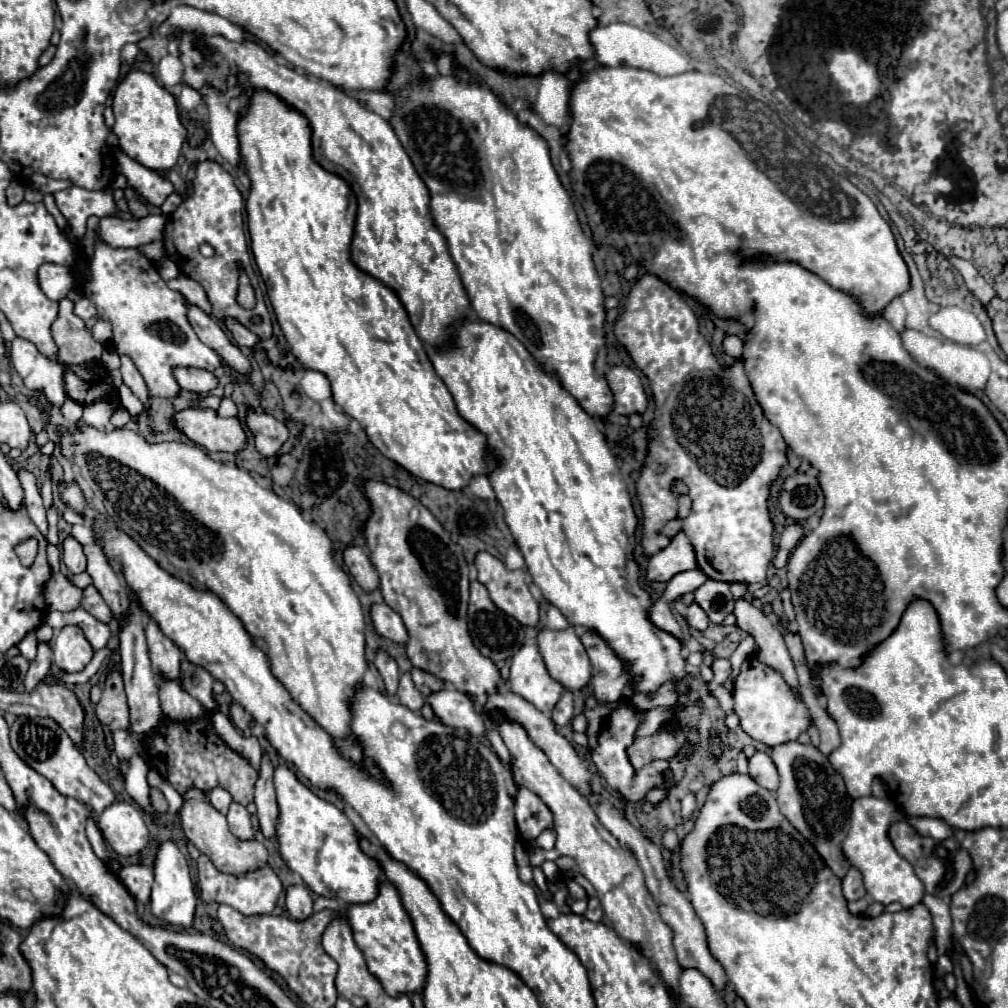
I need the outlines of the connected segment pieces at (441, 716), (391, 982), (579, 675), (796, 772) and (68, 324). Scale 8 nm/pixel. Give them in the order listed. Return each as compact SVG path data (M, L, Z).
M449 687L427 697L427 703L433 707L439 721L455 729L465 729L475 737L487 737L483 717L473 709L469 695Z
M383 879L379 883L379 893L371 903L355 903L347 909L347 921L351 923L351 933L365 955L369 971L383 983L389 995L413 993L425 987L427 963L413 931L413 923L401 903L401 897L393 883Z
M543 629L537 637L539 651L545 659L549 675L567 691L581 691L591 681L591 663L573 629Z
M787 741L779 747L773 747L771 757L781 777L777 789L777 803L781 813L805 839L809 839L815 845L815 849L821 853L831 871L843 877L851 867L851 863L843 855L841 843L849 831L849 813L853 803L853 799L847 795L843 777L831 767L827 757L811 743L801 745L797 741Z
M63 299L59 303L59 319L51 325L51 337L55 339L61 363L83 365L101 359L103 345L91 337L85 323L73 313L71 299Z

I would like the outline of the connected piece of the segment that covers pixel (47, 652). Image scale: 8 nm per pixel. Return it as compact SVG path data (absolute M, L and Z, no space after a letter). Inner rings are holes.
M39 643L37 657L35 657L35 661L31 661L27 677L23 681L25 691L33 691L45 679L45 675L49 673L49 665L51 665L51 647L49 647L49 643Z

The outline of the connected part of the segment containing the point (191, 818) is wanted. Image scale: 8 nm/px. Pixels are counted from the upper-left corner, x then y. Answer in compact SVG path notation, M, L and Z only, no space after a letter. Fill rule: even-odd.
M189 789L183 799L185 799L183 809L181 809L181 825L183 825L183 831L185 831L187 839L203 855L207 855L219 871L223 871L227 875L229 873L231 875L247 875L247 871L255 871L255 869L267 865L267 849L265 849L265 845L259 843L257 839L251 839L251 843L239 841L229 831L225 817L209 805L209 801L205 799L205 793L203 791Z

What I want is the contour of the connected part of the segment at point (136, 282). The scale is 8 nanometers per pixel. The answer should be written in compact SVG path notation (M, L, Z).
M95 237L91 259L81 261L79 271L87 269L87 279L81 277L77 291L91 299L97 307L97 317L111 323L111 349L117 355L127 355L143 375L149 393L161 397L161 383L173 383L175 367L197 367L213 371L221 365L221 357L199 341L187 319L185 295L167 287L159 269L139 249L113 249Z

